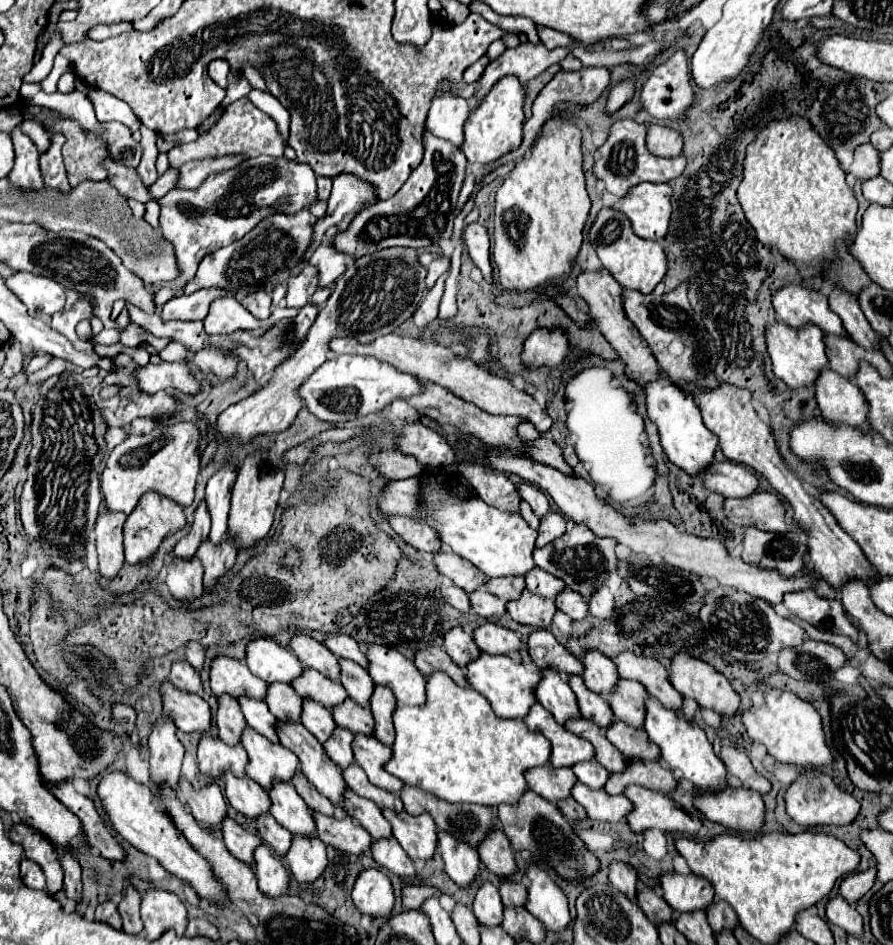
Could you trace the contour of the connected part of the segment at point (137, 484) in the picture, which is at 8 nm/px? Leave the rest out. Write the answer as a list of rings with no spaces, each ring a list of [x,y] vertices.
[[[192,422],[160,424],[150,434],[142,436],[130,434],[110,452],[106,468],[100,476],[104,506],[110,512],[130,514],[130,510],[136,508],[146,492],[156,492],[180,506],[190,506],[194,500],[196,476],[200,472],[200,458],[196,454],[198,442],[198,426],[194,426]]]

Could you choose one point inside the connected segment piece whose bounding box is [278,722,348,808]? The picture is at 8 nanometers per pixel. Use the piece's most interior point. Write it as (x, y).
(327, 778)

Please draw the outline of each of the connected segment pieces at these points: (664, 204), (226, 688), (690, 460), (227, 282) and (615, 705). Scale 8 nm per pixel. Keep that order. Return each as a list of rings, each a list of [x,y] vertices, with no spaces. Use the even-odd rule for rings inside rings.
[[[642,182],[628,190],[624,198],[614,204],[614,210],[628,216],[634,234],[646,240],[664,238],[672,214],[670,186]]]
[[[218,656],[212,662],[210,688],[212,688],[214,696],[218,696],[218,698],[228,694],[234,700],[240,700],[242,696],[264,700],[268,684],[254,678],[254,674],[248,670],[246,664],[226,658],[226,656]]]
[[[662,376],[660,380],[654,382],[646,382],[644,392],[646,392],[648,418],[658,428],[660,444],[668,460],[686,470],[688,474],[700,474],[704,466],[708,466],[714,460],[714,452],[718,448],[718,436],[704,426],[700,410],[694,404],[694,396],[688,396],[688,392],[670,382],[668,376]]]
[[[300,210],[298,214],[274,214],[274,218],[266,218],[266,222],[258,224],[246,238],[208,254],[192,278],[182,290],[182,294],[190,295],[200,288],[220,288],[234,298],[242,298],[254,292],[272,294],[276,286],[284,284],[290,276],[294,276],[304,262],[304,256],[312,244],[314,226],[318,218],[308,210]],[[202,278],[202,284],[196,280]]]
[[[620,680],[618,690],[610,696],[610,706],[618,720],[634,728],[644,728],[648,698],[650,694],[640,682]]]

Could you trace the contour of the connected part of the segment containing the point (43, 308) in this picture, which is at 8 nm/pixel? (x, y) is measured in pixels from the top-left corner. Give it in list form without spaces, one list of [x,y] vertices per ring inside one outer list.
[[[16,272],[6,278],[6,286],[24,302],[32,316],[52,316],[66,302],[64,288],[46,276]]]

